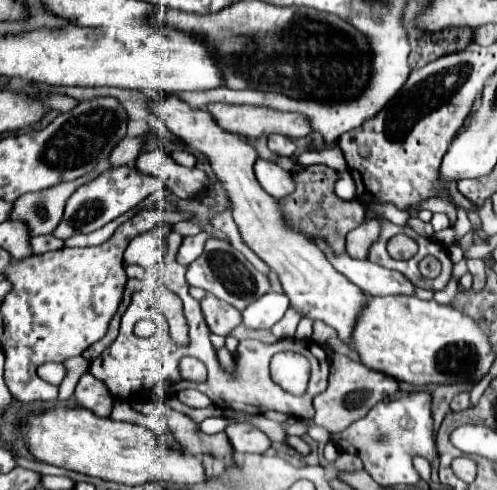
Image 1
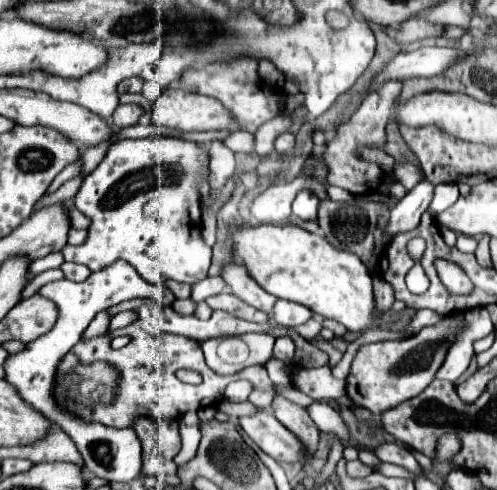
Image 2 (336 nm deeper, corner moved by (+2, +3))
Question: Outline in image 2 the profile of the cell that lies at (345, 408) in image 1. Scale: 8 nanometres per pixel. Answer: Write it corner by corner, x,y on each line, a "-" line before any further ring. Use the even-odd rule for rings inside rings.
462,314
446,316
440,324
426,326
404,340
384,340
384,342
360,346
360,350
354,356
350,374
346,378
348,398
356,406
366,408
372,414
382,414
388,408
418,396
434,380
434,374
444,362
446,350
452,344
454,334
462,326
464,326

